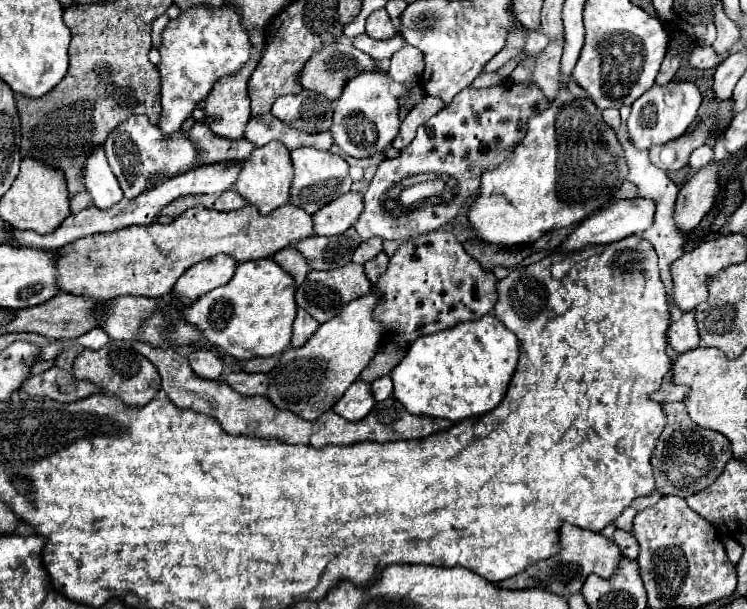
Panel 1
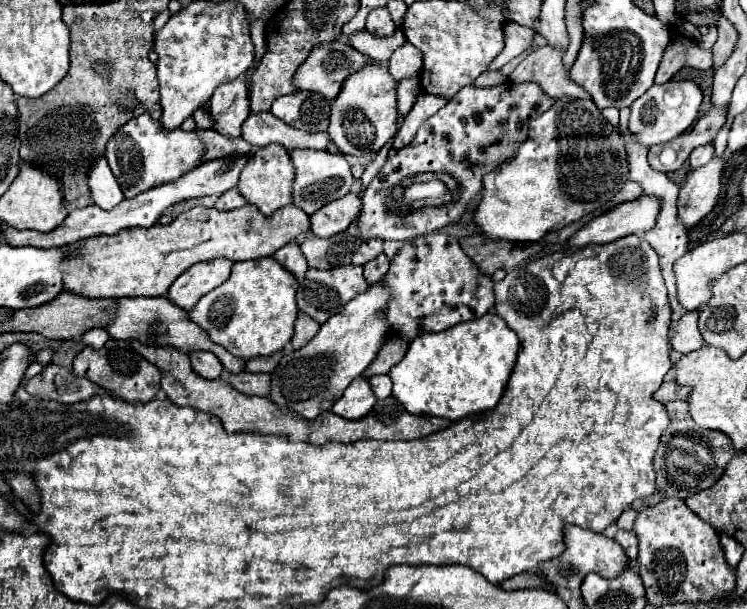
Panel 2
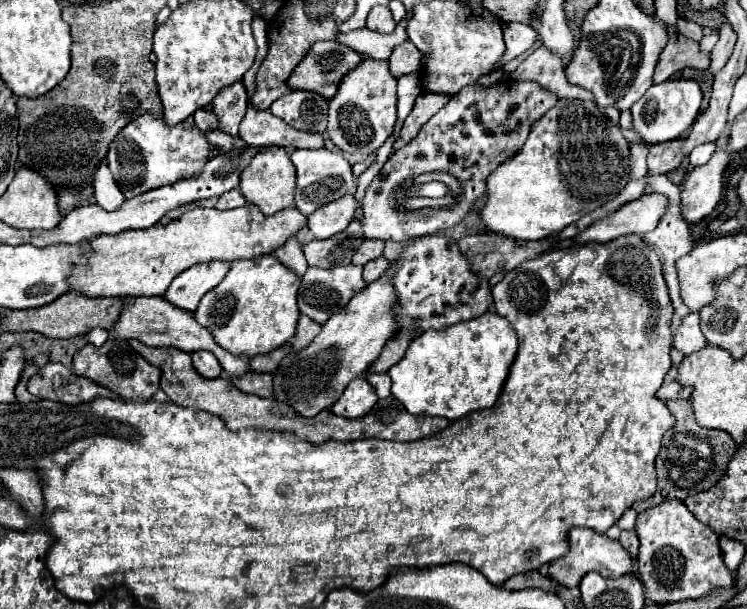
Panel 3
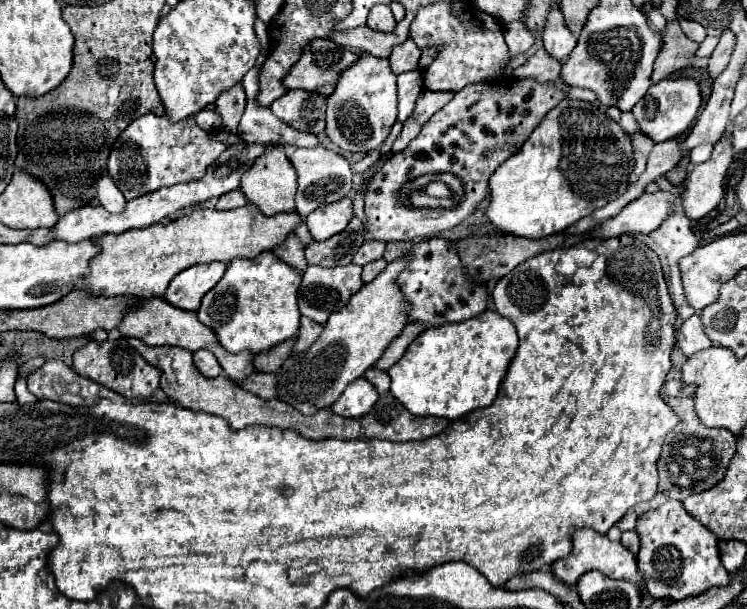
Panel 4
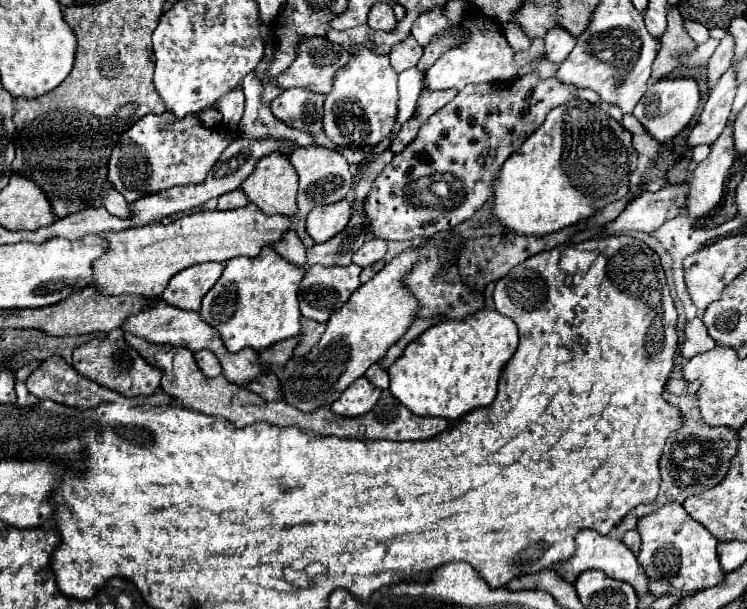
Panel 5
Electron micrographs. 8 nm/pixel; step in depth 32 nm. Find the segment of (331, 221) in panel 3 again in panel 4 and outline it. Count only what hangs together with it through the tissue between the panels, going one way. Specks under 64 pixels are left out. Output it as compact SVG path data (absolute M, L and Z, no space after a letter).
M346 196L340 202L316 208L306 218L306 224L308 224L312 238L316 242L322 242L322 240L328 240L334 234L342 232L348 226L350 218L352 218L352 200Z

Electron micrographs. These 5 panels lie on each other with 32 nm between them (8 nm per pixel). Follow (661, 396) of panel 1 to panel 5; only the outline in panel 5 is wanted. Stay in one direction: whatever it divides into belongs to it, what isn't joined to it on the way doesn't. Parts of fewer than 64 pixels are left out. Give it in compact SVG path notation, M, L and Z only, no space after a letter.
M678 378L678 380L670 380L666 384L666 390L670 394L690 394L690 382L686 382L684 378Z

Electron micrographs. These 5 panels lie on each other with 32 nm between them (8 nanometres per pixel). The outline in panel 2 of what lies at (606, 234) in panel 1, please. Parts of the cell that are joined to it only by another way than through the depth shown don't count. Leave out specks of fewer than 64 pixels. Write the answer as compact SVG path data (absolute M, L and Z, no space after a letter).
M640 196L638 200L624 202L604 216L594 218L582 230L578 230L568 244L582 248L588 244L608 244L628 234L644 236L644 232L656 226L656 218L662 210L662 200L656 196Z

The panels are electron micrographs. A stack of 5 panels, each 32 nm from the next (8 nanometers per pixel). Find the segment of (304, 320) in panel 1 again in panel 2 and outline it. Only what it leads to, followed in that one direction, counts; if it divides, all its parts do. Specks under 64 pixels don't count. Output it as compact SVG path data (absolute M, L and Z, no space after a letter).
M302 312L298 314L298 320L296 320L296 328L294 328L294 336L292 336L292 348L298 350L298 348L304 348L314 336L316 332L320 330L320 324L316 320L312 320L310 316L302 316Z

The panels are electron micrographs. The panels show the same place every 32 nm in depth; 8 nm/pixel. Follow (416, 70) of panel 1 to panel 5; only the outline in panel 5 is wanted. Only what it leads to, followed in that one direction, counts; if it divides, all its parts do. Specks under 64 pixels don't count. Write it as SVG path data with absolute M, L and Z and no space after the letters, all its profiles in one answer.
M410 34L410 36L406 36L406 40L402 40L402 42L398 42L398 44L392 46L392 50L390 50L392 68L396 72L402 72L406 68L412 68L412 66L418 64L418 60L422 58L422 54L424 54L424 48Z

